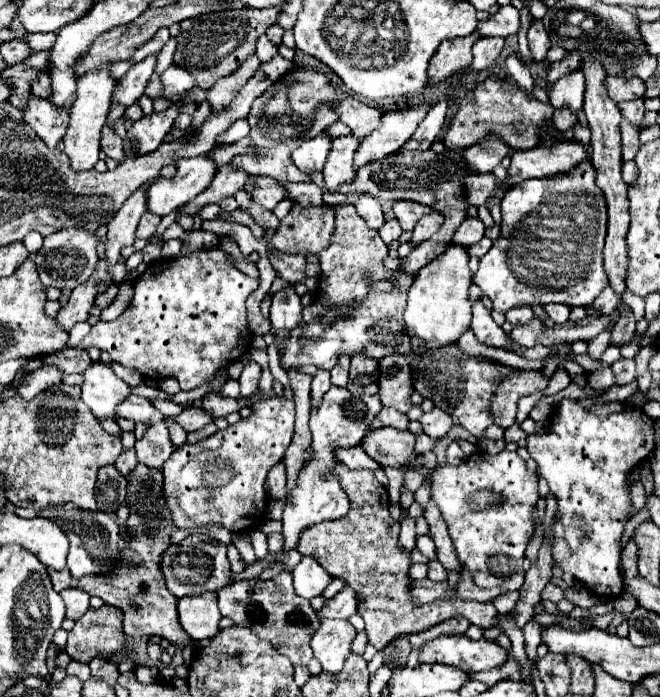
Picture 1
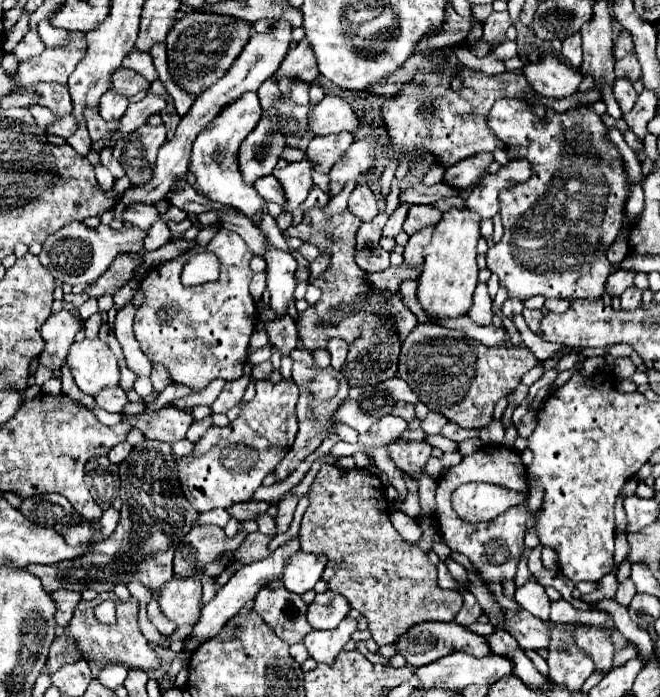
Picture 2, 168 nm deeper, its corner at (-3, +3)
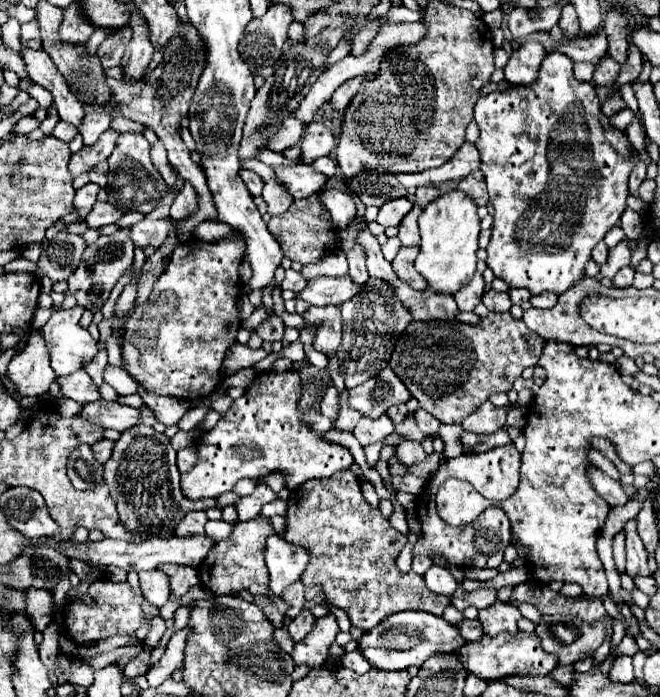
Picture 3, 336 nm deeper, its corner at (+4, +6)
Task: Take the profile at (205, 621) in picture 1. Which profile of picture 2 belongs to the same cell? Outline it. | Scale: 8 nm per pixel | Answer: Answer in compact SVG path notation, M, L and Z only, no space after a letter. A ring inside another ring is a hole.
M173 576L159 592L161 612L177 626L195 626L201 612L201 578Z

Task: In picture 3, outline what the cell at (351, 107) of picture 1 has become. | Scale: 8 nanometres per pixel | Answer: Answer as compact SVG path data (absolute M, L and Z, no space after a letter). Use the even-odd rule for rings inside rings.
M294 115L284 119L284 125L280 127L280 131L276 133L276 141L272 141L272 145L268 145L272 151L284 151L288 147L294 147L300 143L302 133L304 133L304 121L296 119Z

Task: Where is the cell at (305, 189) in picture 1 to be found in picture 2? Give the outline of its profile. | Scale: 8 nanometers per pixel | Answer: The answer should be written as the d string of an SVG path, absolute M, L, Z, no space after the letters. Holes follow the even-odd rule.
M265 176L265 178L259 178L253 186L255 186L255 190L257 190L267 202L277 202L277 204L283 204L283 202L285 202L283 188L281 188L281 184L279 184L277 178Z

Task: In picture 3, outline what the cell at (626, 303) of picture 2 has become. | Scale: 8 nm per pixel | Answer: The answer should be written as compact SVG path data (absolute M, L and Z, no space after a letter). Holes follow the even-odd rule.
M624 267L624 269L620 269L620 273L616 273L616 277L614 277L614 287L630 287L632 285L632 281L634 281L634 271L632 271L632 267Z

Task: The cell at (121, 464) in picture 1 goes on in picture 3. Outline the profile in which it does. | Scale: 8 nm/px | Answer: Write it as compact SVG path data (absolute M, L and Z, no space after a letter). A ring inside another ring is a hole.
M110 439L98 441L98 445L92 447L92 451L94 451L94 455L96 455L96 459L100 463L106 463L108 461L108 457L112 455L112 449L114 449L114 441L110 441Z

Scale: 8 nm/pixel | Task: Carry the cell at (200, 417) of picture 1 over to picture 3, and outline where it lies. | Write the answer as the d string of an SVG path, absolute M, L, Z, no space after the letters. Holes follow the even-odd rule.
M104 399L94 401L92 405L84 405L82 417L92 421L94 425L100 425L104 429L116 429L120 433L140 425L140 409Z

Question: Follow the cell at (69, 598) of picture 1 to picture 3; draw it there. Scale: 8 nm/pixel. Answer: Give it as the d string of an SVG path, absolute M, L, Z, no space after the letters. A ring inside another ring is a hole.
M28 589L26 593L26 613L32 621L32 625L38 631L44 631L52 621L54 611L54 599L52 593L46 589Z

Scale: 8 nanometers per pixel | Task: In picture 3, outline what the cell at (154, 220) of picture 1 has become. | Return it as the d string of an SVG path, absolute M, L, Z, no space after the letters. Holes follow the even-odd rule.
M96 201L94 209L86 217L86 223L88 223L88 227L104 227L104 225L116 223L122 215L124 215L124 211L120 211L118 207L110 205L110 203Z

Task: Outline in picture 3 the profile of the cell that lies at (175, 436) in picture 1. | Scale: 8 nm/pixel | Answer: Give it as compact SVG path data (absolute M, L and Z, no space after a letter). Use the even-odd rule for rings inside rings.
M186 447L178 451L178 469L180 473L186 473L192 463L196 463L196 447Z

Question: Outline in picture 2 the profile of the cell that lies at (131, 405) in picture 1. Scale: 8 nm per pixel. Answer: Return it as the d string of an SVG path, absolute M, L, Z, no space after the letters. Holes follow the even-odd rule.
M103 388L103 392L99 392L99 396L93 396L95 404L107 412L123 412L125 404L129 402L123 388Z

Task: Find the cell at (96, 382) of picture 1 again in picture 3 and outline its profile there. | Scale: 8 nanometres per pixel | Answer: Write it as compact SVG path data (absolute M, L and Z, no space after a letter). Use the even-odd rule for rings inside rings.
M84 307L54 311L50 321L40 329L50 349L50 363L58 377L84 369L98 353L98 341L80 327Z

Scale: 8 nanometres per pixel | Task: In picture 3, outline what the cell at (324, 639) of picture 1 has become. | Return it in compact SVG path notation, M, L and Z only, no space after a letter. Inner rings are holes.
M334 615L320 617L316 621L316 629L312 629L312 633L308 633L302 641L296 643L294 653L292 653L294 663L296 665L306 663L308 667L322 667L338 631L340 629Z

